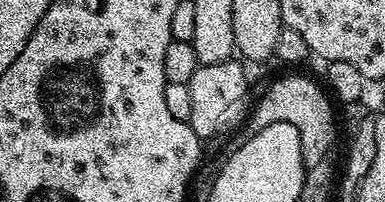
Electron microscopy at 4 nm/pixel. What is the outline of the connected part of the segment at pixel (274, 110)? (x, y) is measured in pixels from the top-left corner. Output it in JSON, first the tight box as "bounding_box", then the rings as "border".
{"bounding_box":[242,75,335,168],"border":[[[287,75],[284,79],[269,84],[267,92],[260,97],[259,104],[252,109],[251,116],[243,127],[242,138],[248,139],[261,133],[261,129],[266,129],[268,125],[293,125],[293,129],[297,129],[301,137],[304,168],[317,165],[317,161],[328,158],[332,154],[331,146],[335,143],[335,111],[331,108],[332,100],[328,92],[320,87],[303,75]]]}

